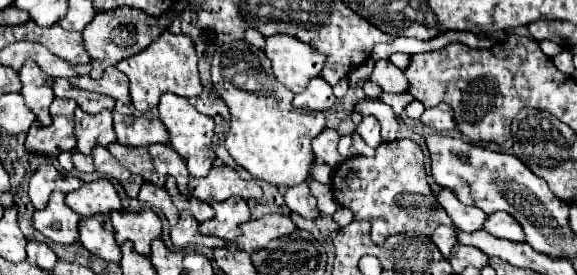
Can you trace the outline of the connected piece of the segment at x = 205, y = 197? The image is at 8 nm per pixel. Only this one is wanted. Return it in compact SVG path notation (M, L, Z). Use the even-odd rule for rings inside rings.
M211 167L209 175L203 179L191 177L189 193L205 203L227 201L229 197L261 197L263 191L255 181L243 181L231 167Z

